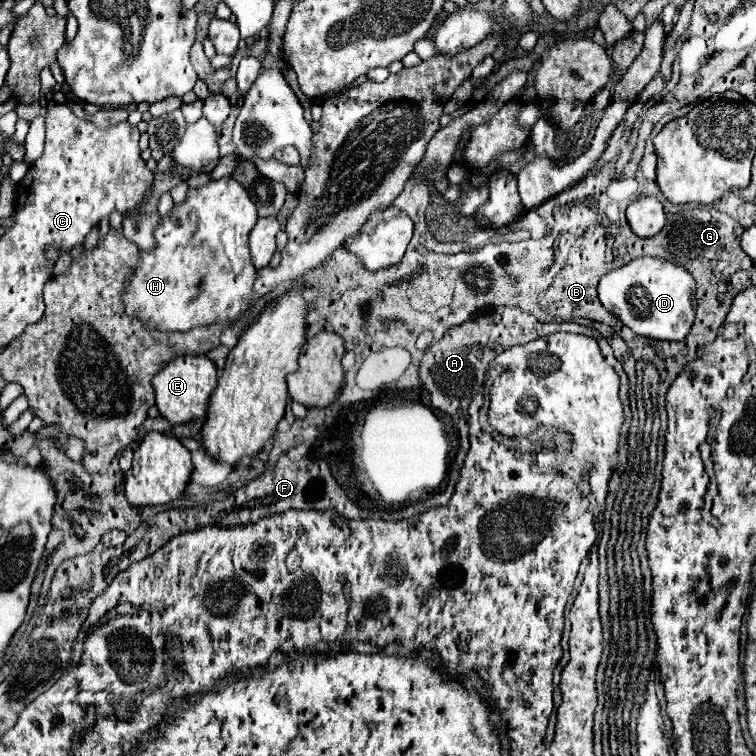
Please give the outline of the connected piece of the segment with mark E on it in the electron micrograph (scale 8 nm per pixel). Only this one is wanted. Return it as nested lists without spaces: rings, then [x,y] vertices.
[[[205,355],[175,357],[153,379],[157,409],[171,425],[183,425],[189,421],[205,419],[207,403],[215,385],[217,385],[217,367]]]

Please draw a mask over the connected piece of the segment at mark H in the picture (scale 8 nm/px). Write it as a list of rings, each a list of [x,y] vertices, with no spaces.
[[[231,177],[211,181],[199,189],[189,189],[185,203],[175,205],[175,209],[167,217],[161,217],[155,229],[157,249],[141,251],[137,273],[123,297],[127,315],[139,317],[151,329],[161,331],[187,331],[197,325],[211,325],[229,319],[237,321],[249,309],[249,299],[253,295],[257,271],[249,255],[247,237],[255,223],[257,209],[253,201],[249,199],[247,191]]]

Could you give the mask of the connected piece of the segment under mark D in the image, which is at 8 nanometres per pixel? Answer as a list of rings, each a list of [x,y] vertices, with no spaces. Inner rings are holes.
[[[639,257],[605,275],[599,281],[597,291],[603,307],[621,319],[633,333],[651,339],[681,341],[689,335],[695,321],[693,287],[695,279],[685,267],[657,257]]]

